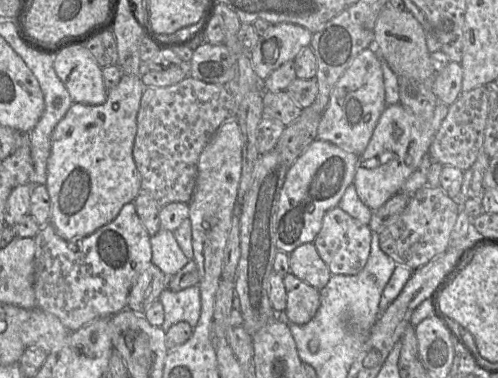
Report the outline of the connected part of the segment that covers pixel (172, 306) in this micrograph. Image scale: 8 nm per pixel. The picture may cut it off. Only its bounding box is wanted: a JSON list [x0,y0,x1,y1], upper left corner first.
[159,285,201,331]

